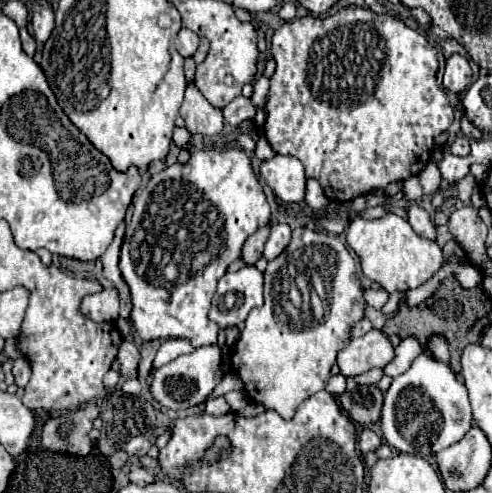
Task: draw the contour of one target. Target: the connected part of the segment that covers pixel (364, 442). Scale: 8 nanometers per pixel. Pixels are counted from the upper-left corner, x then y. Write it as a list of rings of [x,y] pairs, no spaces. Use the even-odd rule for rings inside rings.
[[[364,429],[358,443],[360,443],[360,451],[362,451],[362,453],[370,453],[370,451],[374,451],[374,449],[382,443],[382,439],[380,439],[380,435],[378,435],[376,431]]]

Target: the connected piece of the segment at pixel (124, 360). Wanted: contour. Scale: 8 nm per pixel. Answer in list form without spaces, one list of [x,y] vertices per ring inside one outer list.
[[[128,339],[122,341],[122,345],[118,347],[118,357],[116,357],[122,365],[120,369],[120,375],[122,377],[130,377],[136,373],[136,365],[138,365],[138,359],[140,359],[140,353],[136,349],[134,343],[130,343]]]

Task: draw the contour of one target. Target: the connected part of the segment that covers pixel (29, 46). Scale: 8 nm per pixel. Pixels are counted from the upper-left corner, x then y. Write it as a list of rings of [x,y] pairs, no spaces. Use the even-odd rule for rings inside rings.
[[[22,27],[22,29],[20,29],[20,41],[22,41],[24,51],[32,57],[32,55],[34,55],[34,51],[36,51],[36,41],[32,39],[32,35],[28,33],[28,29],[26,29],[26,27]]]

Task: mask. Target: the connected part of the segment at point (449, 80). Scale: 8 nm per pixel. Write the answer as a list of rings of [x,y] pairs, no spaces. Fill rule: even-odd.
[[[452,55],[446,61],[444,71],[444,87],[454,93],[462,93],[472,83],[472,69],[468,65],[468,59],[462,55]]]

